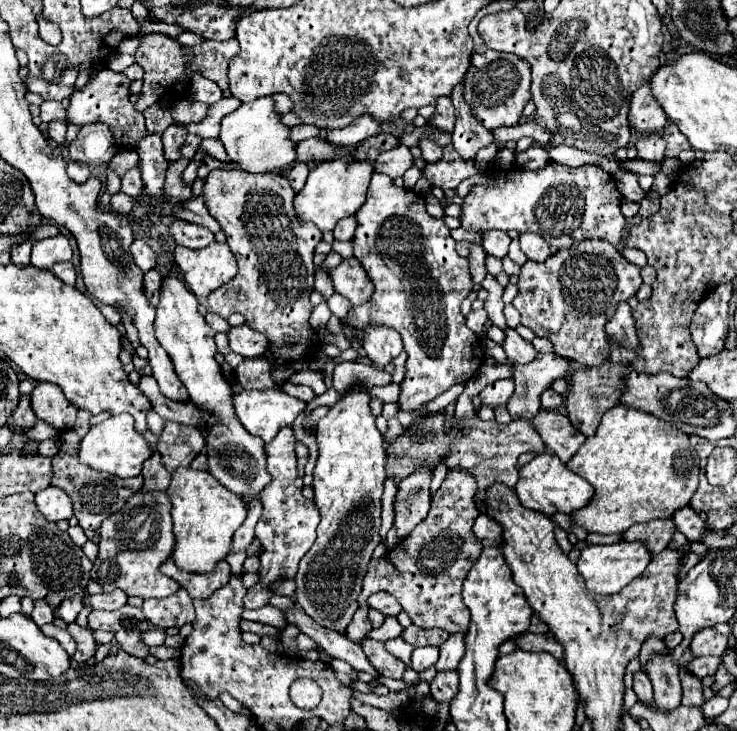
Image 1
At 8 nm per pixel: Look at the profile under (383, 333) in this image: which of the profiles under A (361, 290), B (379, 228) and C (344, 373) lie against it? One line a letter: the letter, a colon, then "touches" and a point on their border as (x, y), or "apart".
A: apart
B: touches (391, 328)
C: touches (376, 368)

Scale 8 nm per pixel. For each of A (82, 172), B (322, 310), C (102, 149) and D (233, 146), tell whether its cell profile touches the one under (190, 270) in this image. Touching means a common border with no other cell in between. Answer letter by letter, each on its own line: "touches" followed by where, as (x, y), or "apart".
A: apart
B: apart
C: apart
D: apart

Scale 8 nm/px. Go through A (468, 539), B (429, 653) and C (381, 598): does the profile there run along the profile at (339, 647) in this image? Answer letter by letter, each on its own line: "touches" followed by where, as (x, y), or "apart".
A: touches (351, 639)
B: apart
C: apart

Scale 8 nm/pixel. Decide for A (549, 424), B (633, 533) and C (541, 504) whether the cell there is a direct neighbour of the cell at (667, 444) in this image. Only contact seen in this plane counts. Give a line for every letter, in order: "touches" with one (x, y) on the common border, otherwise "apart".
A: touches (577, 450)
B: touches (645, 522)
C: touches (587, 482)

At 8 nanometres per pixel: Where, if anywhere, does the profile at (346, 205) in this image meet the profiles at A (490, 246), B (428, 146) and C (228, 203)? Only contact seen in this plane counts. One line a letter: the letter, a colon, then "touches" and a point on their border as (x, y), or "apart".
A: apart
B: apart
C: touches (302, 218)

